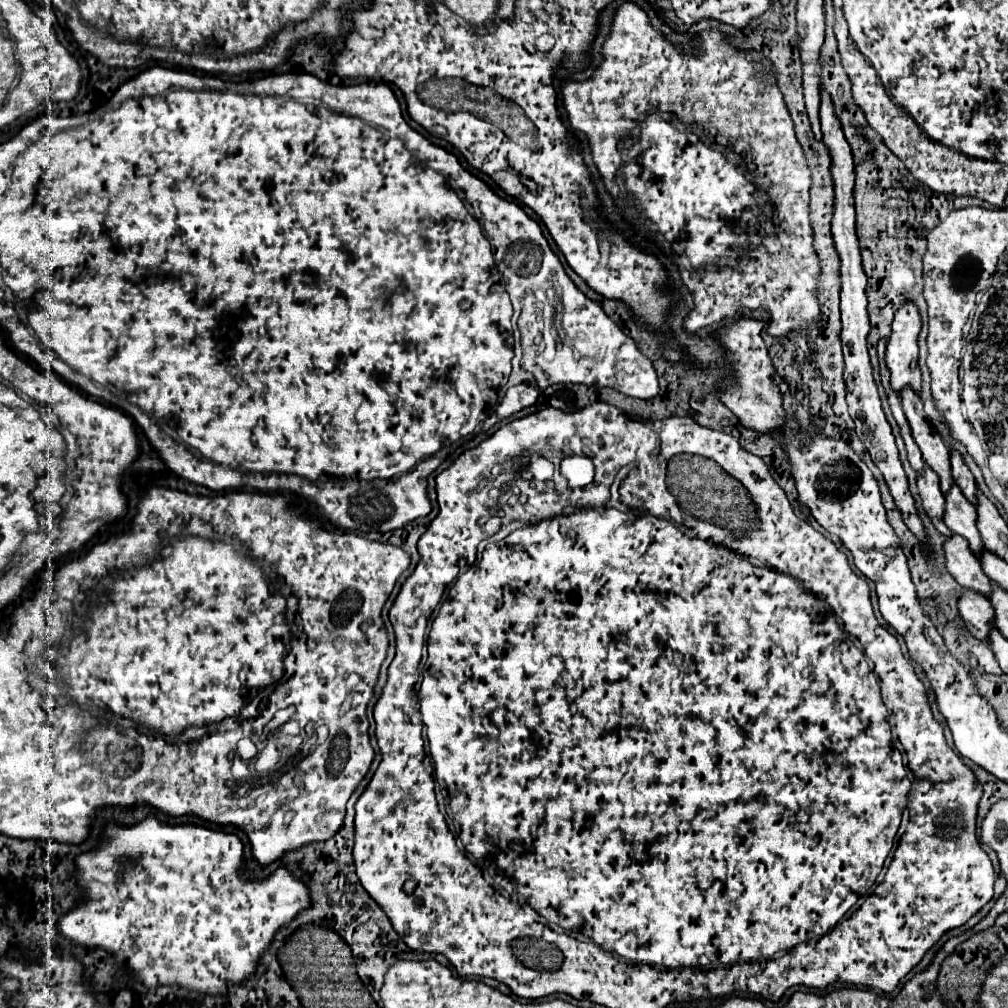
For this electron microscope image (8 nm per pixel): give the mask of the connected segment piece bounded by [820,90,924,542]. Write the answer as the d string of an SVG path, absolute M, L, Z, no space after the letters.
M820 90L820 124L822 124L822 142L826 144L832 166L830 174L834 180L834 214L832 214L832 240L836 246L836 252L840 256L840 310L842 310L842 348L844 348L844 380L846 380L846 402L850 408L850 416L856 424L856 436L858 440L866 446L866 450L872 456L872 462L880 468L884 474L884 480L894 496L896 506L902 510L906 526L924 542L924 528L922 522L916 514L914 500L908 492L908 482L906 482L906 472L900 464L898 458L898 448L894 444L894 436L890 430L890 424L886 422L886 416L880 406L880 396L872 378L872 366L870 366L870 356L866 350L866 338L870 332L870 320L866 312L866 274L862 270L862 260L860 260L860 250L858 250L858 240L856 240L856 230L854 230L854 198L852 198L852 188L854 188L854 162L850 154L850 146L844 138L842 124L834 112L832 98L826 90Z

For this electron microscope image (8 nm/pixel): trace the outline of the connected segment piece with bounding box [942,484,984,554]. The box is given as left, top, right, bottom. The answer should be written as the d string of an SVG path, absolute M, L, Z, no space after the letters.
M956 484L946 494L946 510L942 520L954 534L960 534L968 540L974 554L978 554L984 548L982 538L976 530L976 508L972 502L966 500L966 496L962 496Z

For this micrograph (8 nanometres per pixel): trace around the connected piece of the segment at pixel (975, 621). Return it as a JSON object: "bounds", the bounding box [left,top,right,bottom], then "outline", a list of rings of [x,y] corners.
{"bounds":[958,588,994,640],"outline":[[[966,588],[958,598],[958,612],[968,628],[968,632],[980,640],[986,640],[986,620],[992,622],[994,612],[990,602],[980,592]]]}

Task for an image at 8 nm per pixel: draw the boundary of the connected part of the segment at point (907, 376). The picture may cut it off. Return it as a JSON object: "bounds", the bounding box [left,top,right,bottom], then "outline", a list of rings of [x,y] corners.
{"bounds":[886,300,920,392],"outline":[[[906,300],[892,322],[892,334],[886,346],[886,364],[892,374],[890,384],[898,392],[910,386],[920,392],[920,368],[918,368],[918,334],[920,334],[920,312],[912,300]]]}

